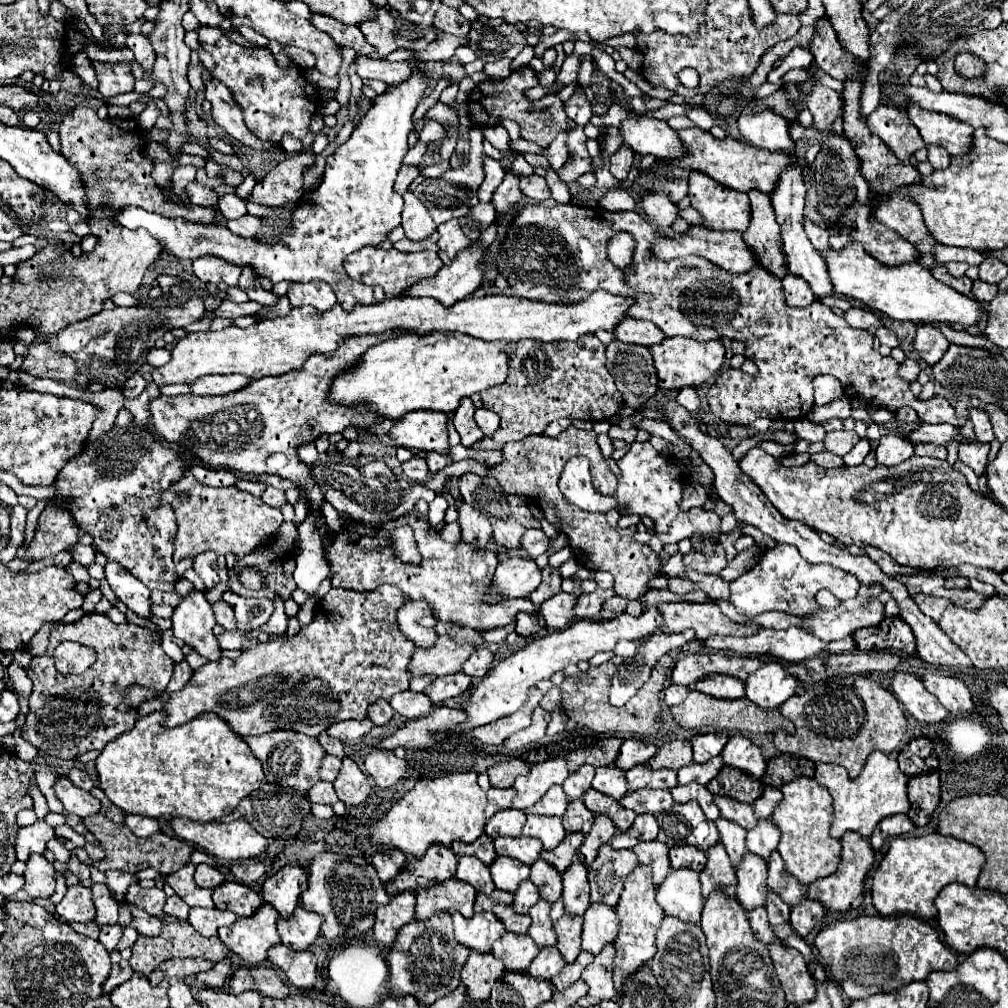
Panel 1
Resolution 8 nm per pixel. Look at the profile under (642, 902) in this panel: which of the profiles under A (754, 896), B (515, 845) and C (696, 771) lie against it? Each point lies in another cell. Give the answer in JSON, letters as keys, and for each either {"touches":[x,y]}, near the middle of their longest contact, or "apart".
{"A":"apart","B":"apart","C":"apart"}

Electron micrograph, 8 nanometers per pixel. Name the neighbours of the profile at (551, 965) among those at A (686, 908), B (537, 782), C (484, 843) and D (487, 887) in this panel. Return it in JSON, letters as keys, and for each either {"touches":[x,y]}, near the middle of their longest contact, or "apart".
{"A":"apart","B":"apart","C":"apart","D":"apart"}

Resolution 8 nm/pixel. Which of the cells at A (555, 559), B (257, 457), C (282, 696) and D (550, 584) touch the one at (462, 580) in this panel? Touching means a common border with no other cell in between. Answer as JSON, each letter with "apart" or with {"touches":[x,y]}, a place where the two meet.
{"A":"apart","B":{"touches":[327,562]},"C":{"touches":[374,588]},"D":{"touches":[532,602]}}

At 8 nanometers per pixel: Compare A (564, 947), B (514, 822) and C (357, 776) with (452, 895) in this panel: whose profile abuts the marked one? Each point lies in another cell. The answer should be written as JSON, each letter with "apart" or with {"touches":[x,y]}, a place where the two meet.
{"A":"apart","B":"apart","C":"apart"}

